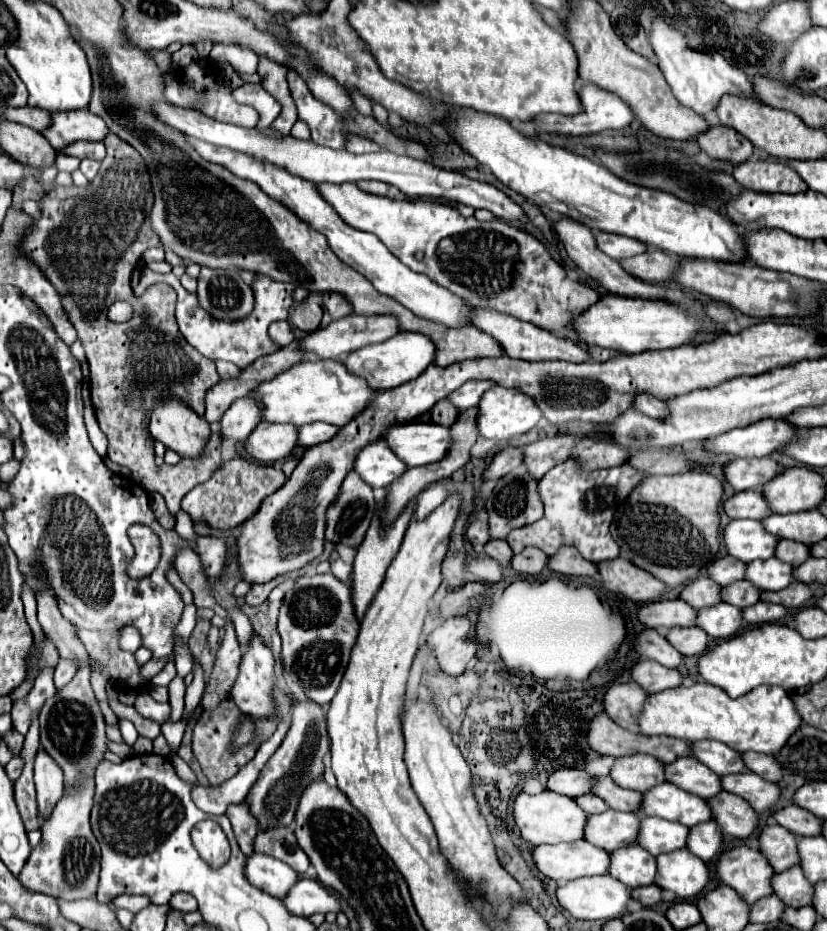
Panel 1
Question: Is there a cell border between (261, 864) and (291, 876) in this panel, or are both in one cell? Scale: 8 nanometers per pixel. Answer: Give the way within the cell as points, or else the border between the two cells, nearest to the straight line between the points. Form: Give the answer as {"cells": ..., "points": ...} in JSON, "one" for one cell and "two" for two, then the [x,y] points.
{"cells":"one","points":[[267,861]]}

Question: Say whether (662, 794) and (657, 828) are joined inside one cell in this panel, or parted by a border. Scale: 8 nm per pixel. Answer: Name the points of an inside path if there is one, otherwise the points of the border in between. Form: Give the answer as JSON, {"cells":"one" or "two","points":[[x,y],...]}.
{"cells":"two","points":[[641,818],[660,817],[661,819],[667,821],[676,821],[677,823],[680,823],[681,825],[686,825],[688,828],[690,828]]}

